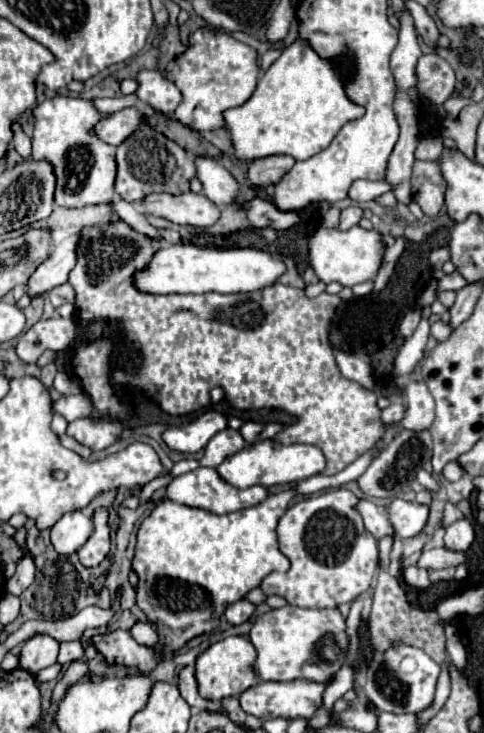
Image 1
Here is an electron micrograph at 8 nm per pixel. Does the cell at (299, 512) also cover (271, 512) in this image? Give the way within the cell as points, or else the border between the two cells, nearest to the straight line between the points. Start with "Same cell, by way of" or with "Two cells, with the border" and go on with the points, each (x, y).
Two cells, with the border (290, 567), (290, 561), (288, 561), (285, 555), (282, 555), (278, 545), (278, 521), (296, 499), (319, 494), (327, 489), (345, 487)

